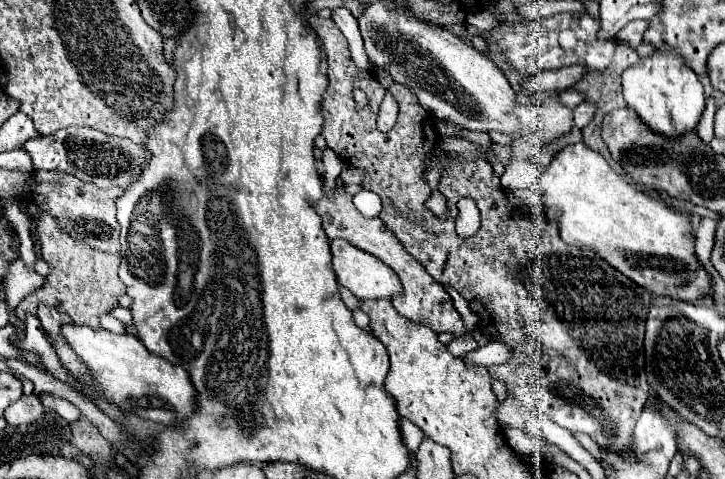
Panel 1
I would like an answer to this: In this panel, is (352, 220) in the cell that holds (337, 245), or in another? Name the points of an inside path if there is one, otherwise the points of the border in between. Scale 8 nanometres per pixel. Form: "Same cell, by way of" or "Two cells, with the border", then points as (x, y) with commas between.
Two cells, with the border (331, 240), (336, 238), (347, 240), (352, 246), (365, 250), (368, 254), (379, 258), (386, 266), (389, 266)

